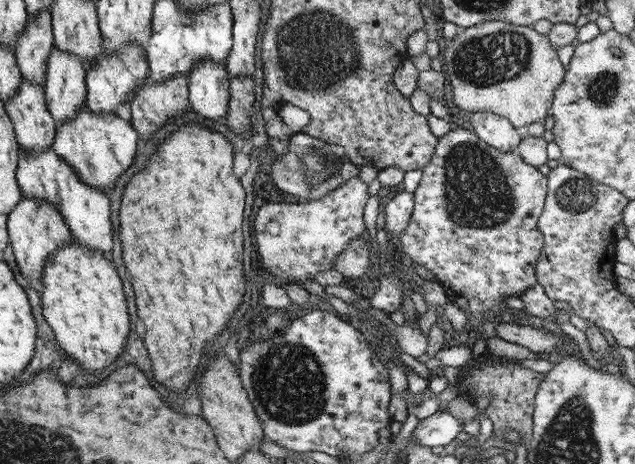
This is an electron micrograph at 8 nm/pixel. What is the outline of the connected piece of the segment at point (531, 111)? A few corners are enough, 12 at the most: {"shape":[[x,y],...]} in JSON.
{"shape":[[496,20],[442,42],[460,114],[518,132],[566,76],[544,34]]}

